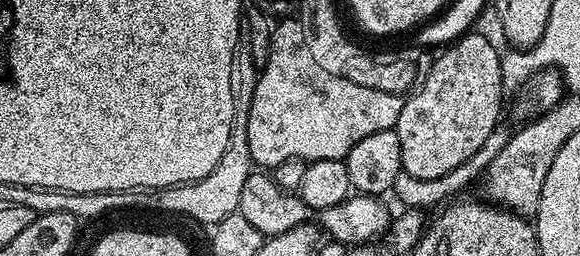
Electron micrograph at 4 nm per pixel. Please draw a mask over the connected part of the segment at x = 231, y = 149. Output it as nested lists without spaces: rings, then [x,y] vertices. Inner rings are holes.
[[[240,36],[235,48],[235,71],[233,84],[235,86],[235,110],[233,111],[233,127],[229,135],[229,147],[225,147],[225,155],[221,155],[219,169],[215,170],[213,177],[196,181],[195,189],[184,189],[179,185],[179,193],[165,193],[161,189],[161,196],[157,203],[160,210],[176,209],[179,213],[188,213],[195,221],[200,221],[206,227],[213,227],[221,219],[236,212],[245,179],[253,172],[253,162],[249,155],[249,139],[247,138],[247,124],[249,123],[249,107],[255,90],[257,70],[251,54],[250,36]]]

